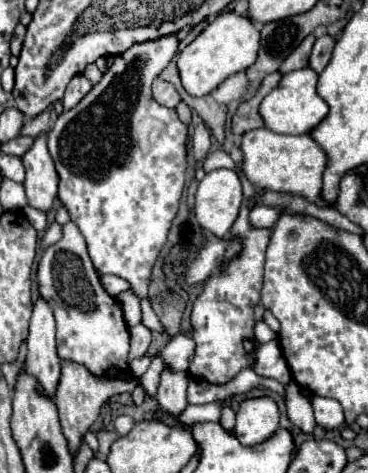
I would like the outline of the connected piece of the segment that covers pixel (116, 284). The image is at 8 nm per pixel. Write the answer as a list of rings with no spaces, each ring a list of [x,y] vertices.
[[[102,275],[100,281],[102,281],[104,289],[106,289],[110,295],[114,295],[114,297],[118,297],[118,295],[124,293],[124,291],[128,291],[128,287],[130,287],[128,281],[124,281],[124,279],[120,279],[120,277],[114,277],[114,275]]]

